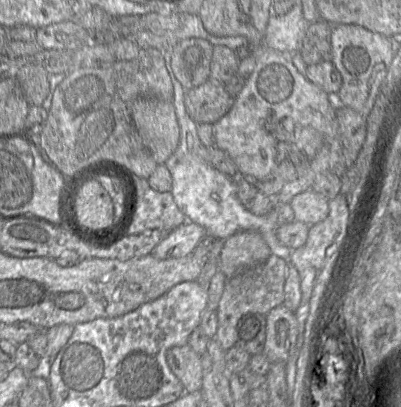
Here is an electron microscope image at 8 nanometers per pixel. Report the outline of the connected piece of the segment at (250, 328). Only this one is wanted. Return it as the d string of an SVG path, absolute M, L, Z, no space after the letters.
M249 313L244 315L236 328L236 346L250 355L262 354L266 340L266 315Z

